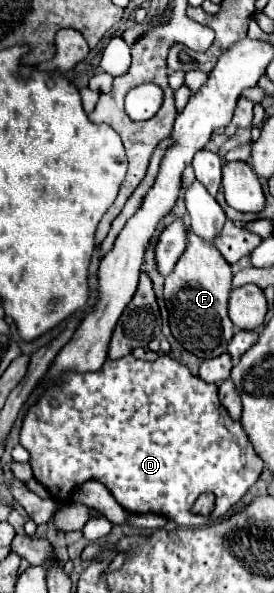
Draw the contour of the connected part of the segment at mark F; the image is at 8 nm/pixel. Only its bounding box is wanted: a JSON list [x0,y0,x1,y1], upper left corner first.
[163,231,233,359]

